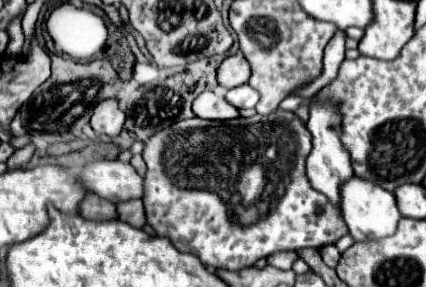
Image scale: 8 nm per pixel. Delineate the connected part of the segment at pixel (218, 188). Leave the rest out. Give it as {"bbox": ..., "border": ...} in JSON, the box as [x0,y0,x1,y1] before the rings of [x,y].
{"bbox":[142,111,348,271],"border":[[[274,111],[270,115],[254,115],[254,117],[236,117],[230,121],[206,121],[200,117],[192,117],[192,119],[182,119],[174,125],[170,125],[168,129],[158,131],[156,135],[152,135],[146,143],[146,149],[142,153],[148,171],[144,177],[144,187],[146,187],[146,195],[144,195],[144,209],[146,209],[146,217],[148,217],[148,225],[152,225],[152,229],[156,231],[158,237],[166,237],[172,241],[172,245],[176,249],[180,249],[182,253],[190,253],[196,255],[206,267],[212,269],[228,269],[228,271],[240,271],[246,267],[252,267],[258,259],[268,257],[272,253],[278,251],[300,251],[306,247],[312,249],[320,249],[328,243],[336,243],[340,237],[344,237],[348,233],[346,223],[342,219],[342,215],[338,213],[340,209],[330,203],[330,199],[314,189],[310,189],[310,183],[306,181],[306,169],[304,169],[304,161],[310,153],[310,143],[312,143],[312,135],[306,129],[306,123],[292,111]]]}

